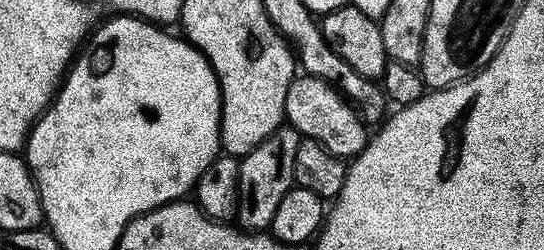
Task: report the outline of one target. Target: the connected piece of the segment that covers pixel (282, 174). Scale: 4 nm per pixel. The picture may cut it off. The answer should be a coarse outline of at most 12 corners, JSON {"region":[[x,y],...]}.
{"region":[[283,126],[238,169],[239,229],[270,229],[304,137]]}

